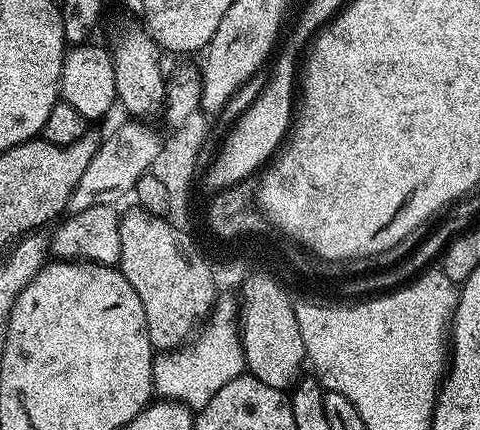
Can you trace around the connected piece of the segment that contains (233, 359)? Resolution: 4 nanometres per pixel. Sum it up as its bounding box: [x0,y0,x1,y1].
[151,303,244,409]

